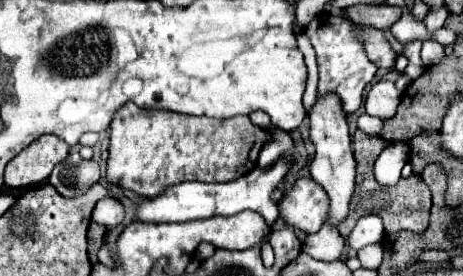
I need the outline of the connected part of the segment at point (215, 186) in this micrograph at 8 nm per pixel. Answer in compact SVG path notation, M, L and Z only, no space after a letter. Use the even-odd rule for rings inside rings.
M278 159L272 167L268 169L254 169L234 181L228 183L178 183L170 185L164 193L142 199L136 205L136 221L146 221L146 223L182 223L182 221L192 221L192 219L210 219L216 215L236 215L240 211L256 211L260 213L268 225L272 225L278 217L278 203L272 199L274 189L286 175L292 159Z

